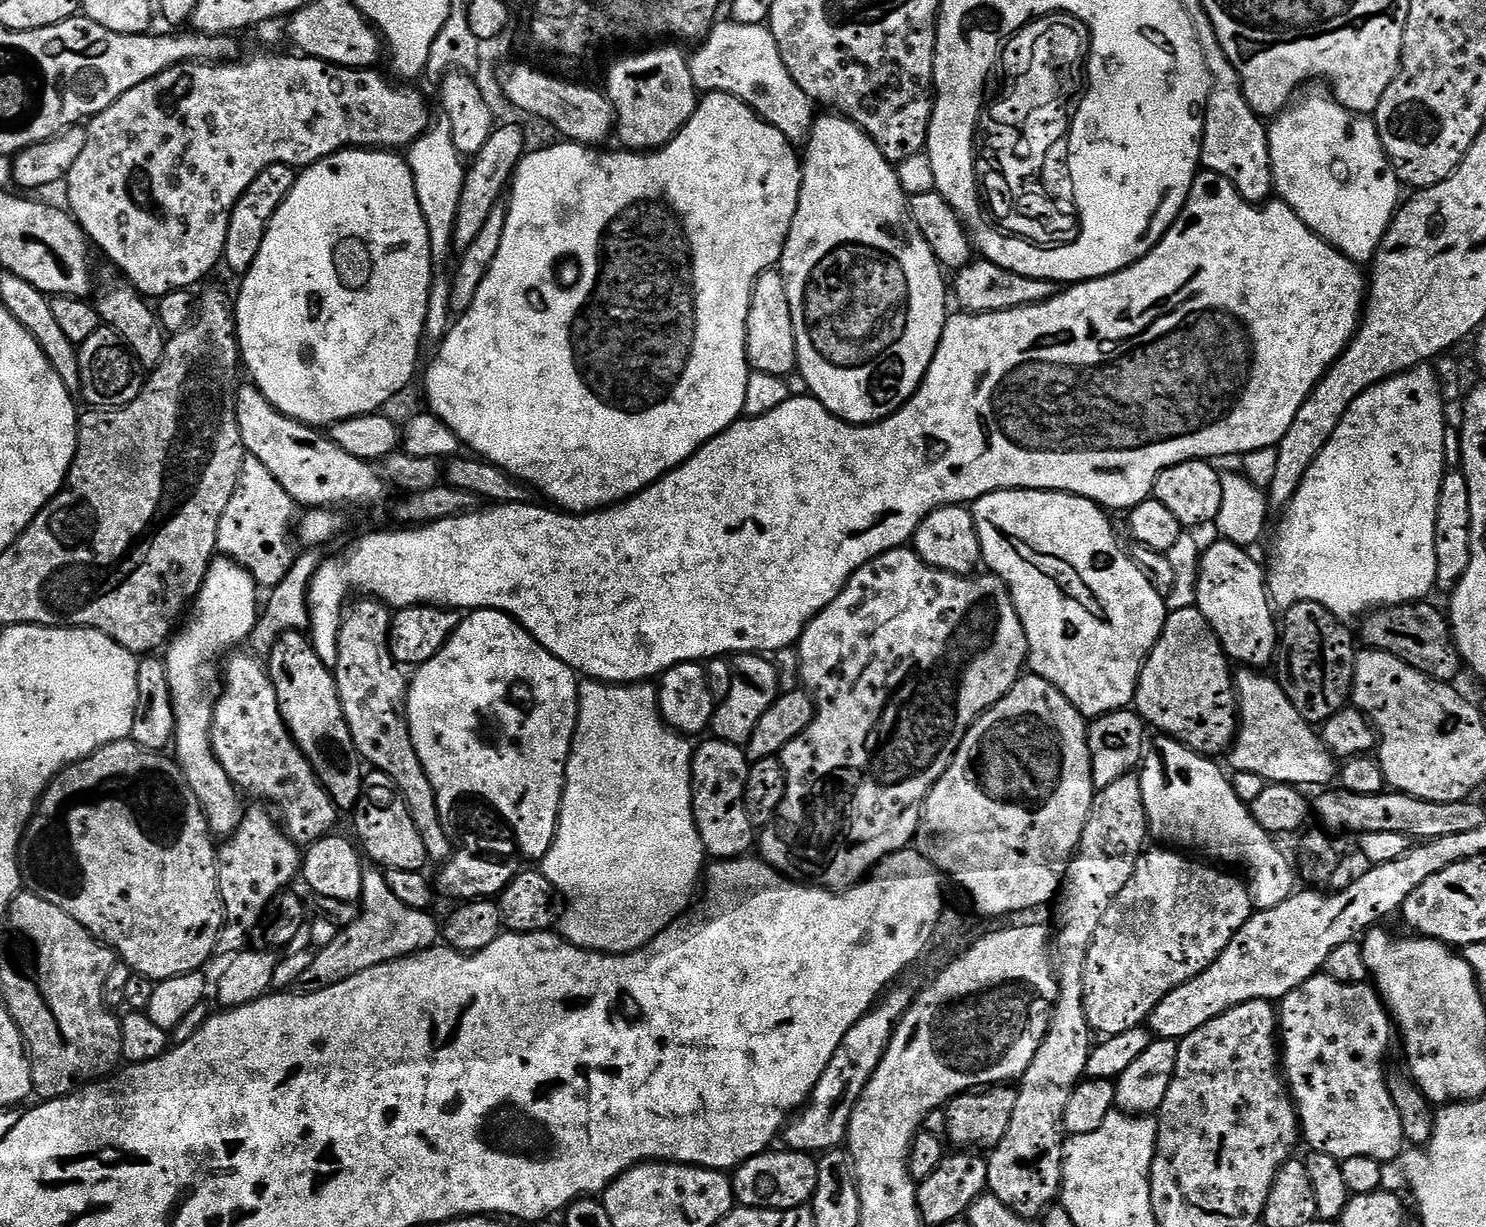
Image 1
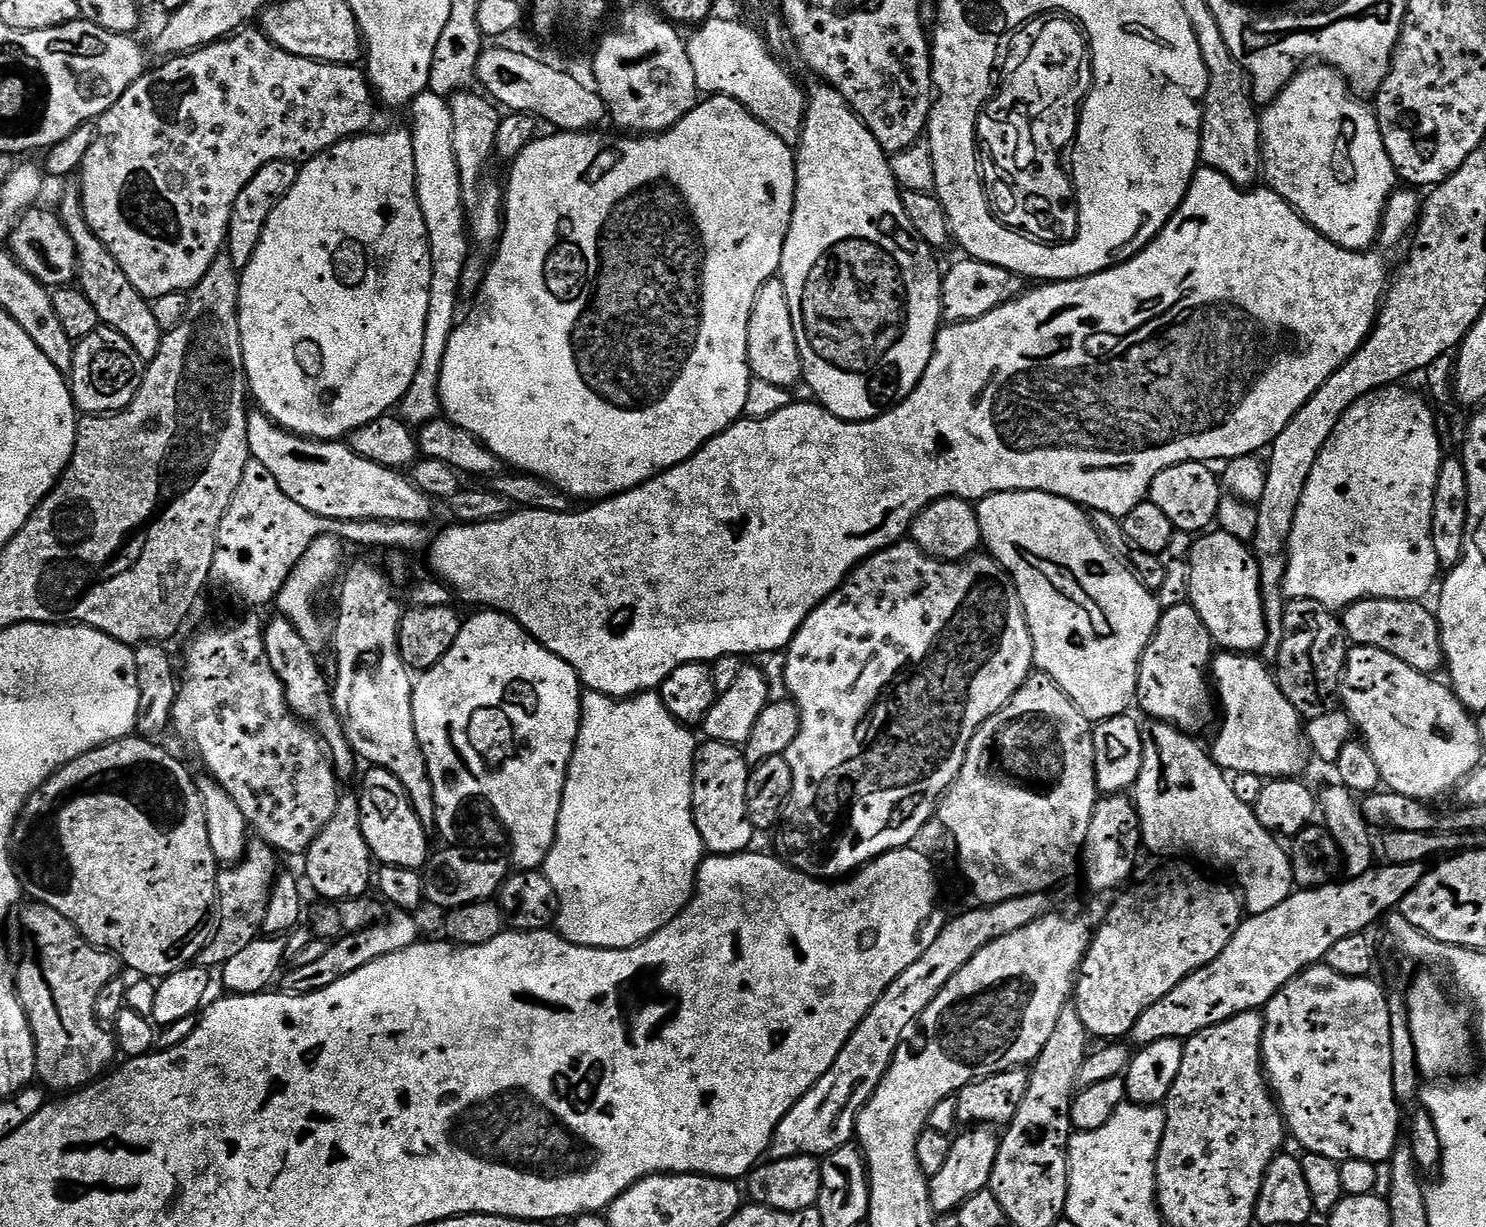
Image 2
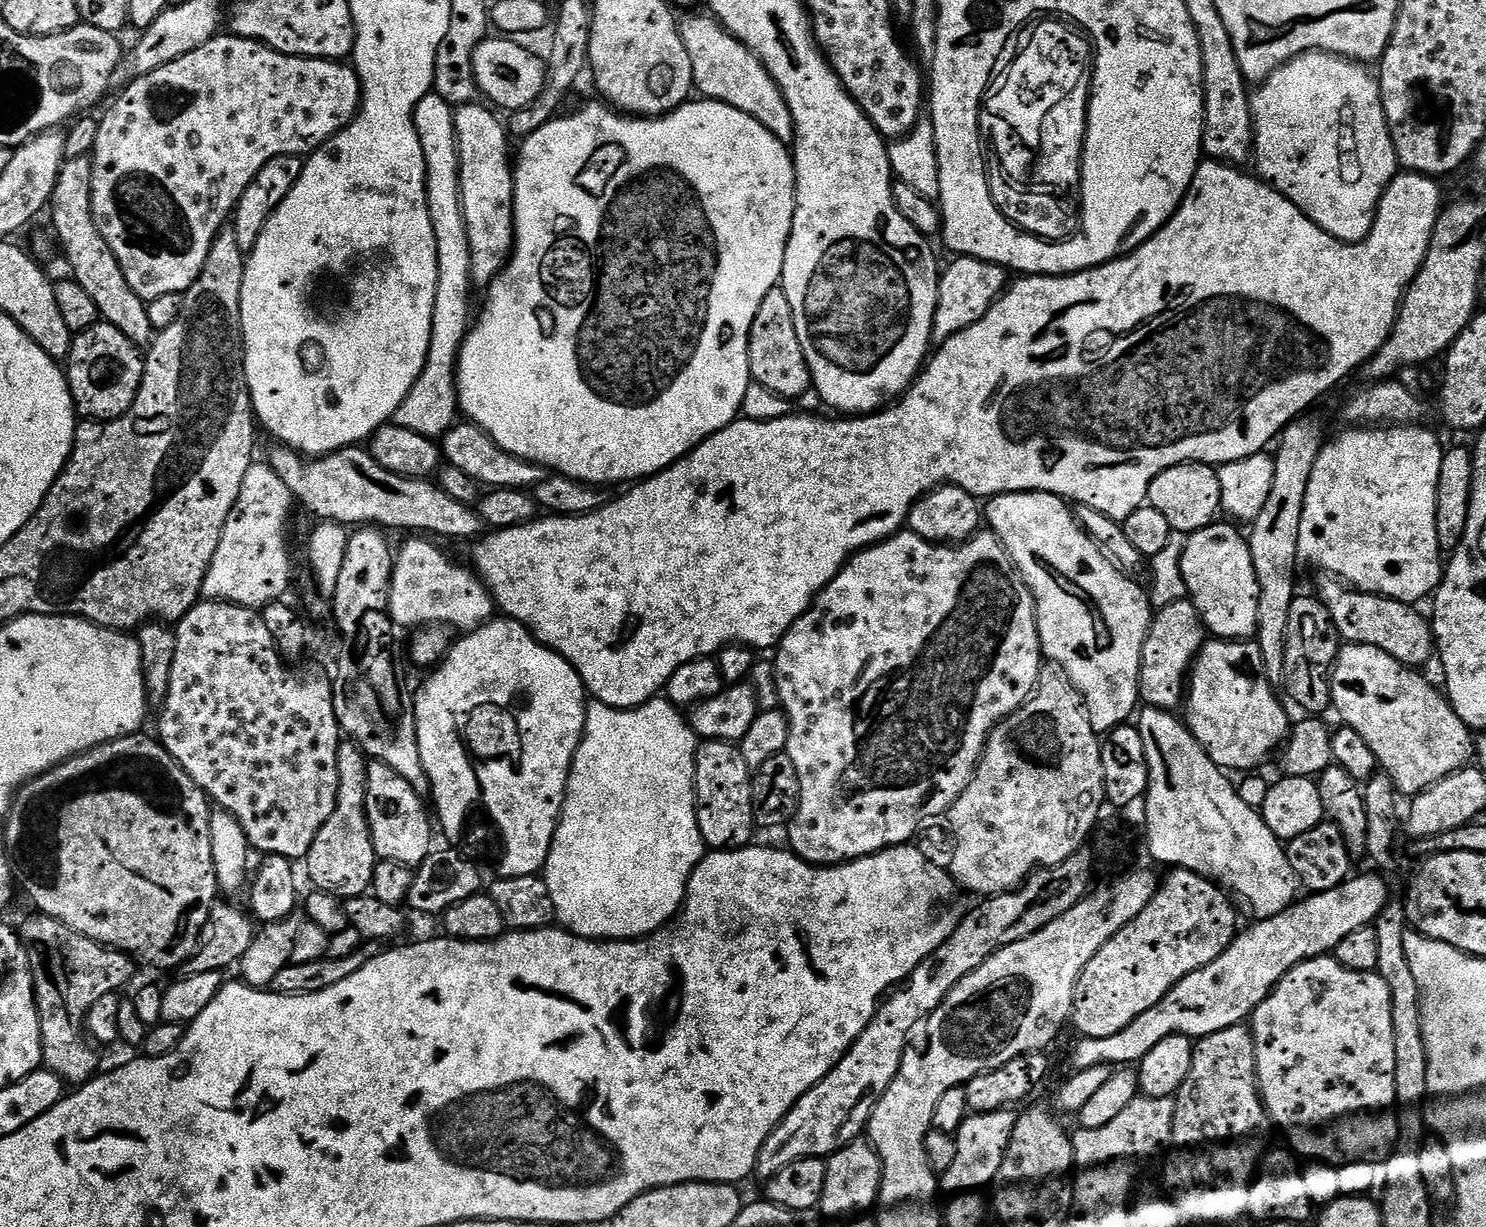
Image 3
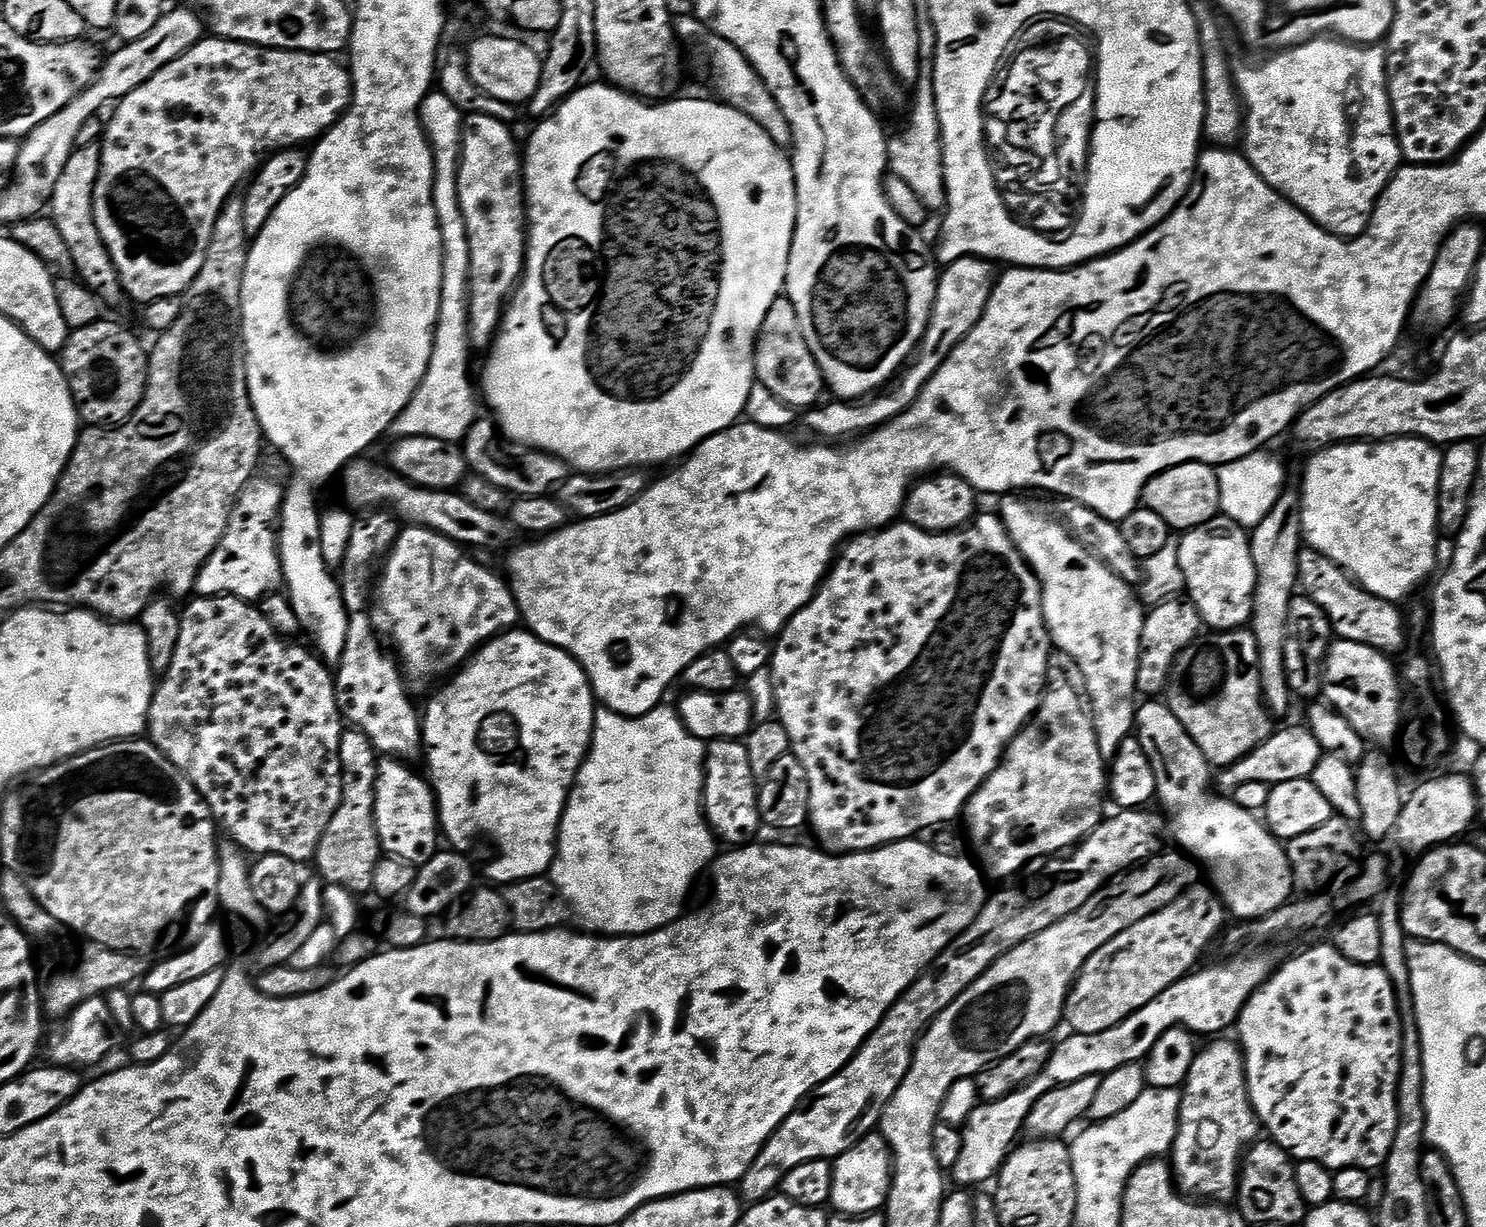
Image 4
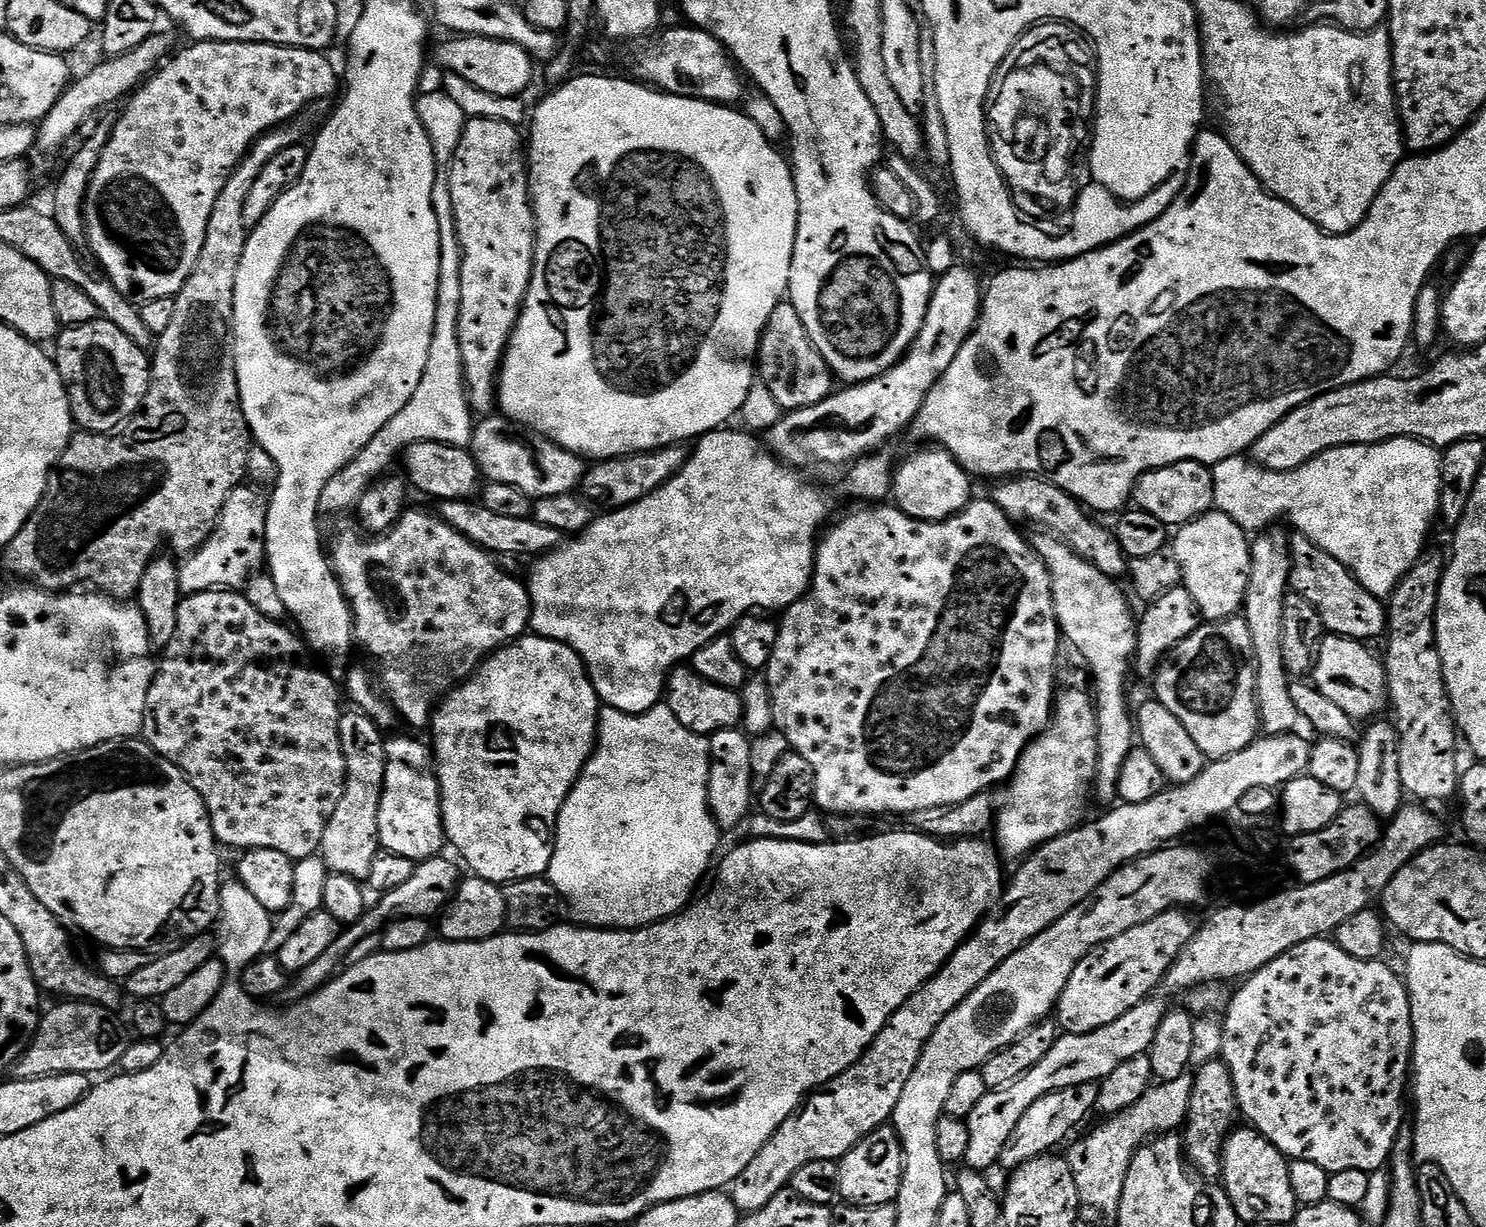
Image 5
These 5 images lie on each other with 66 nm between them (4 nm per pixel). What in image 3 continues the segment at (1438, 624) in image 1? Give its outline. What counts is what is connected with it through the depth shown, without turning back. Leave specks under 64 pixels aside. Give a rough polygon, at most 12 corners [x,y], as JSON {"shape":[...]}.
{"shape":[[1317,575],[1341,641],[1416,670],[1438,645],[1419,607]]}

